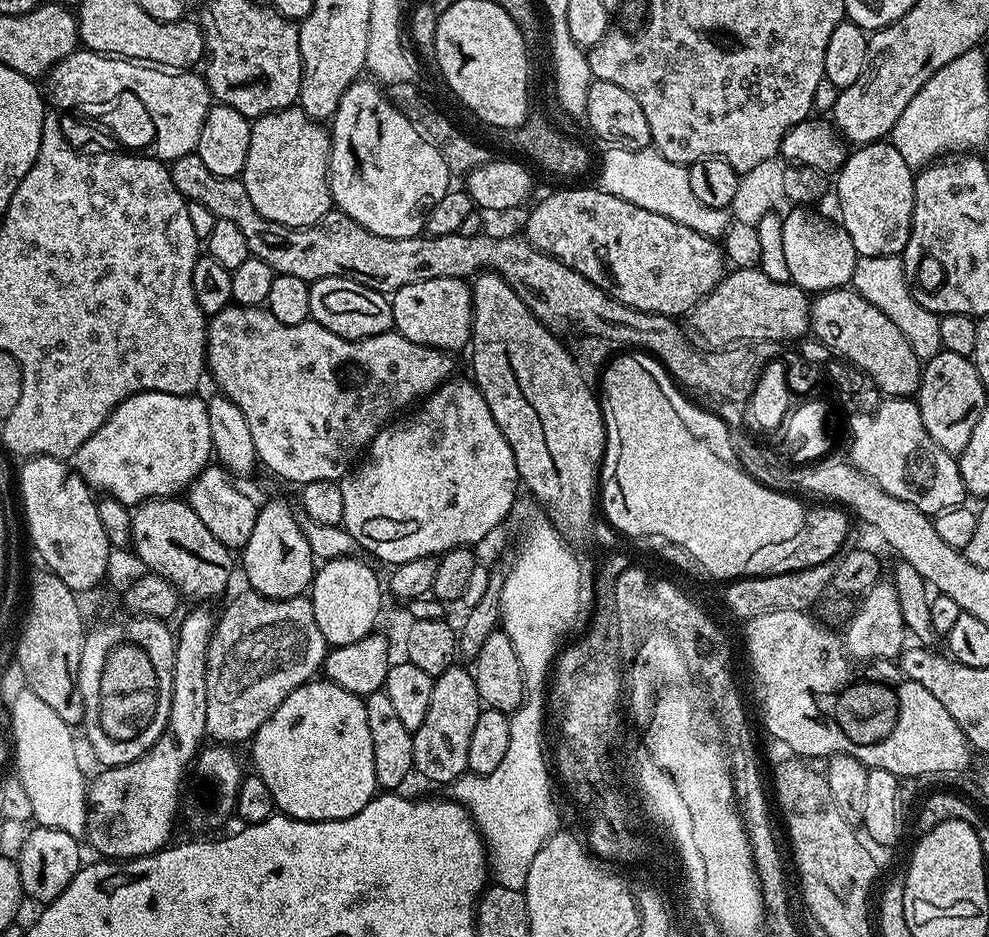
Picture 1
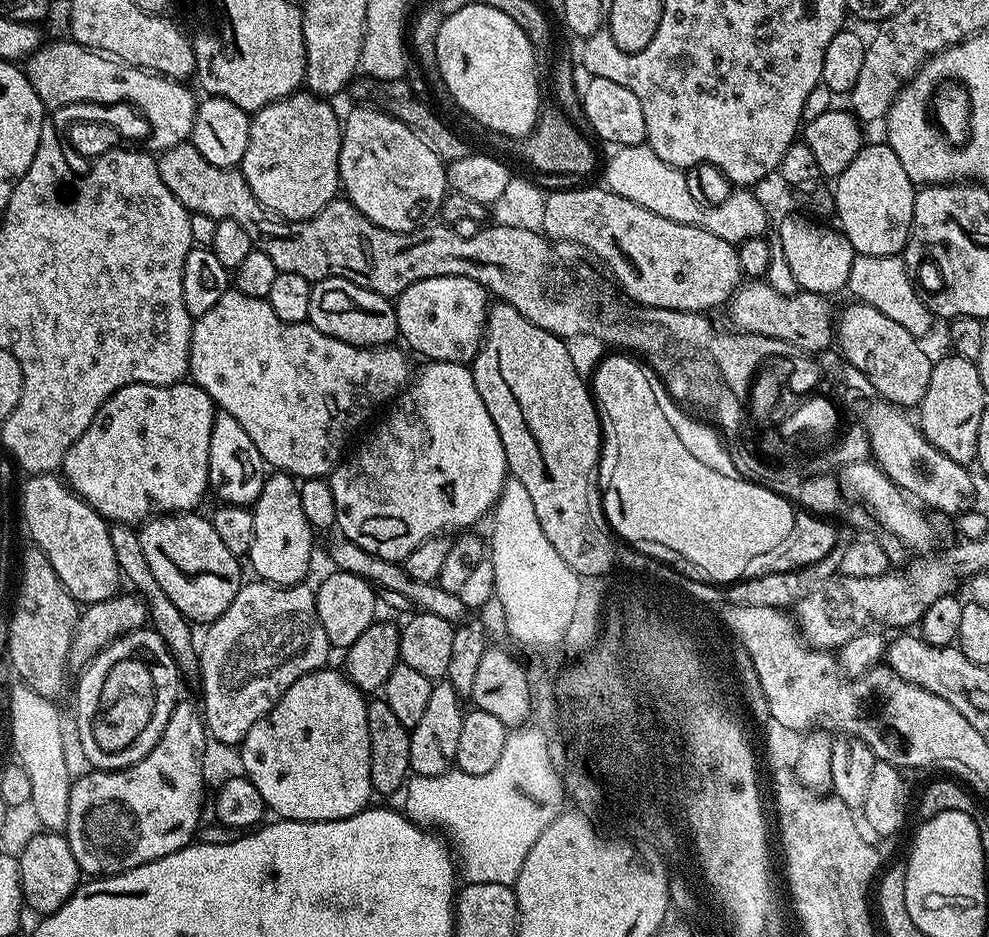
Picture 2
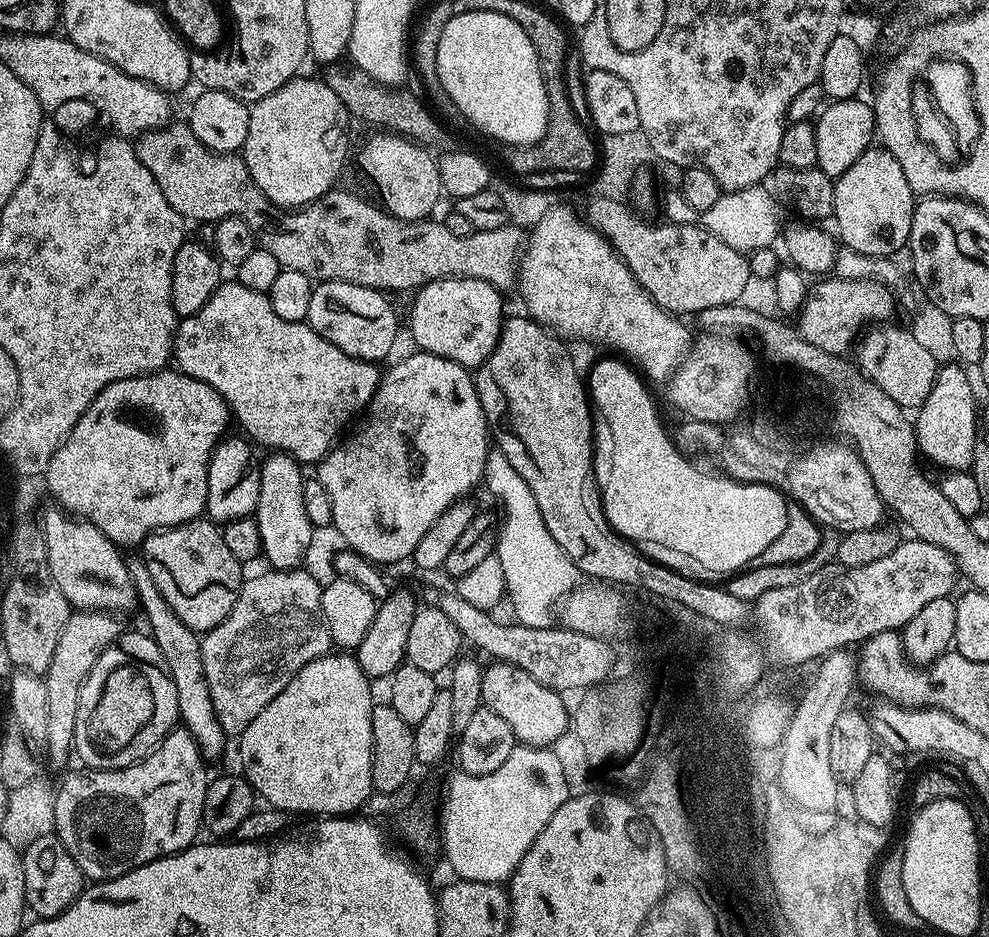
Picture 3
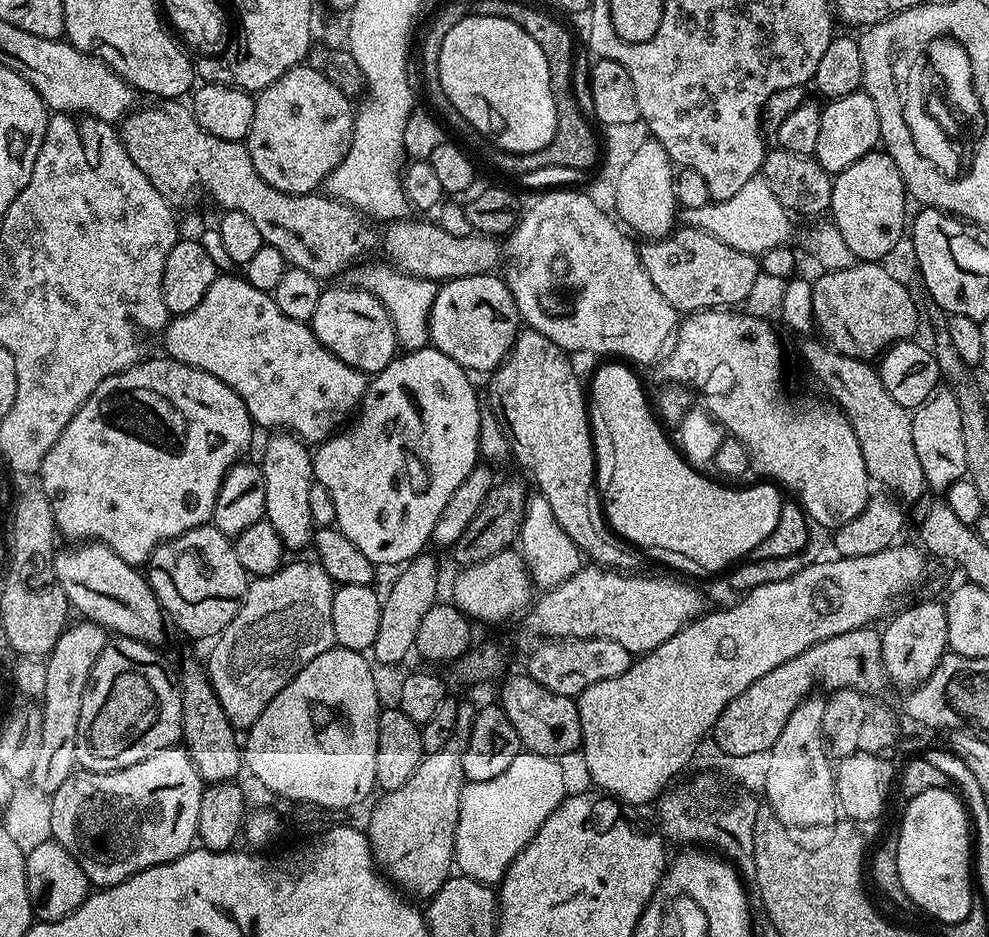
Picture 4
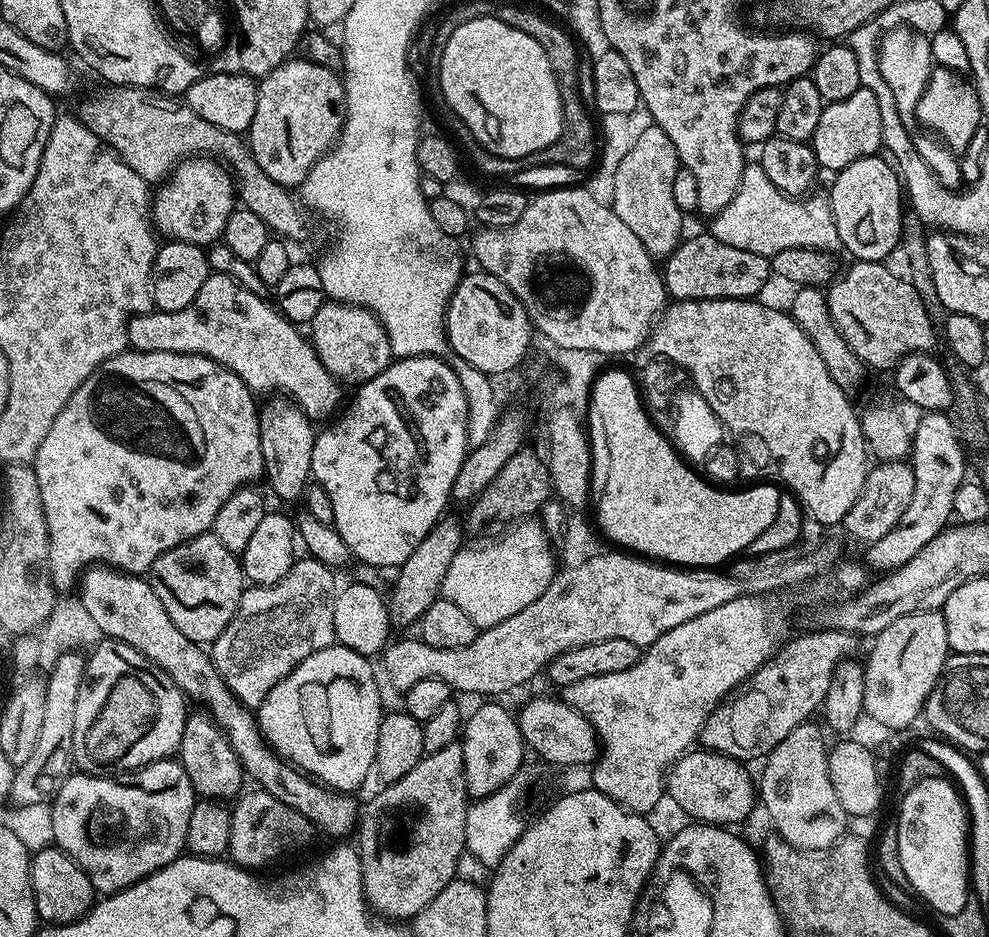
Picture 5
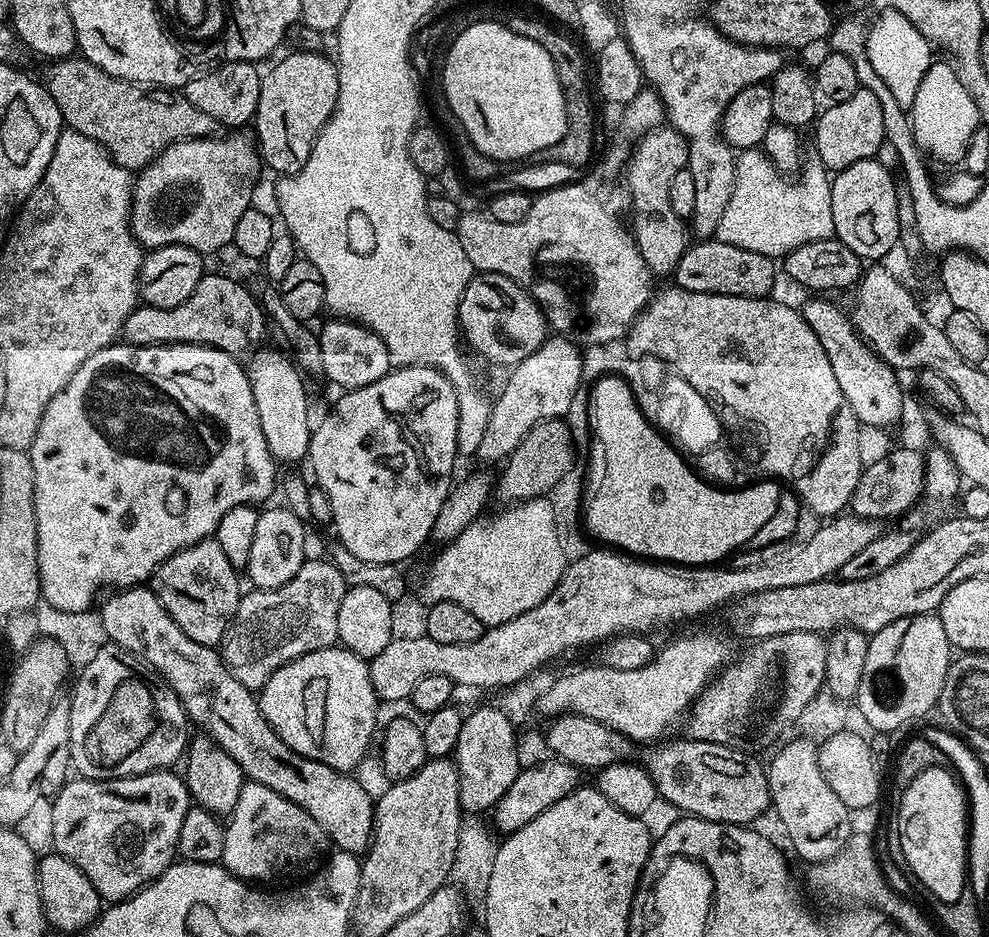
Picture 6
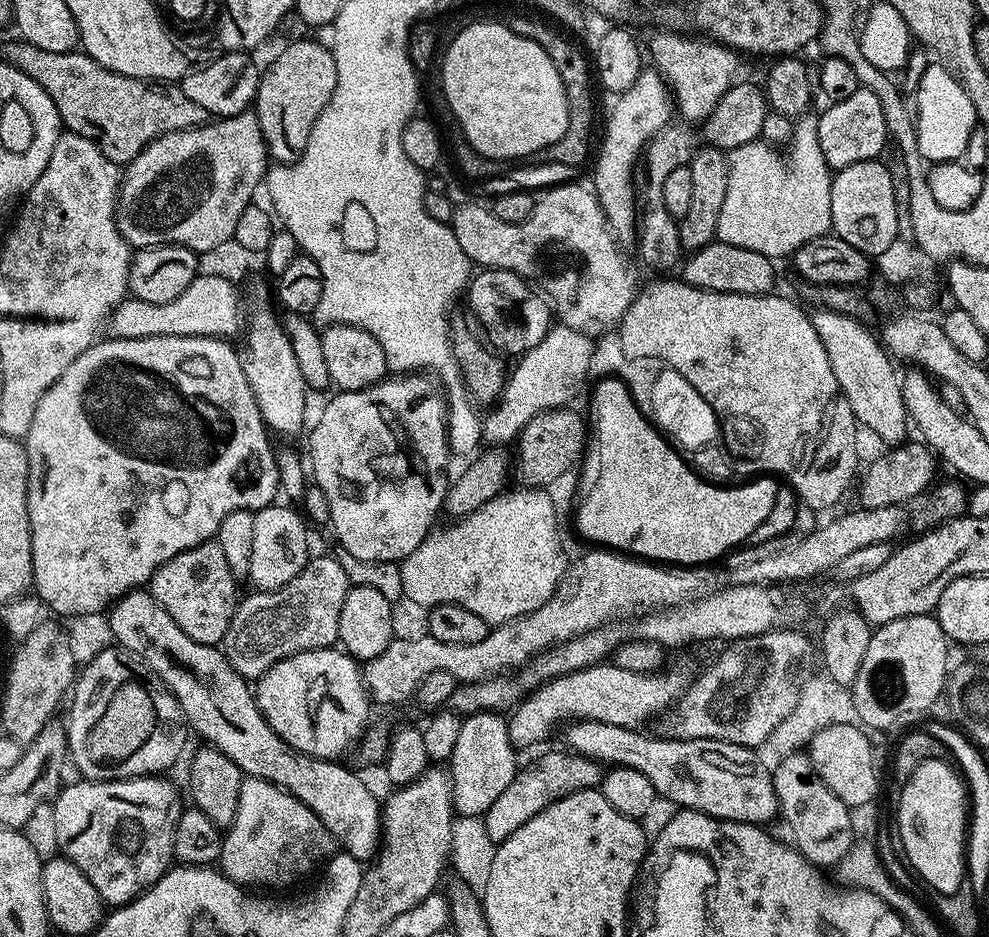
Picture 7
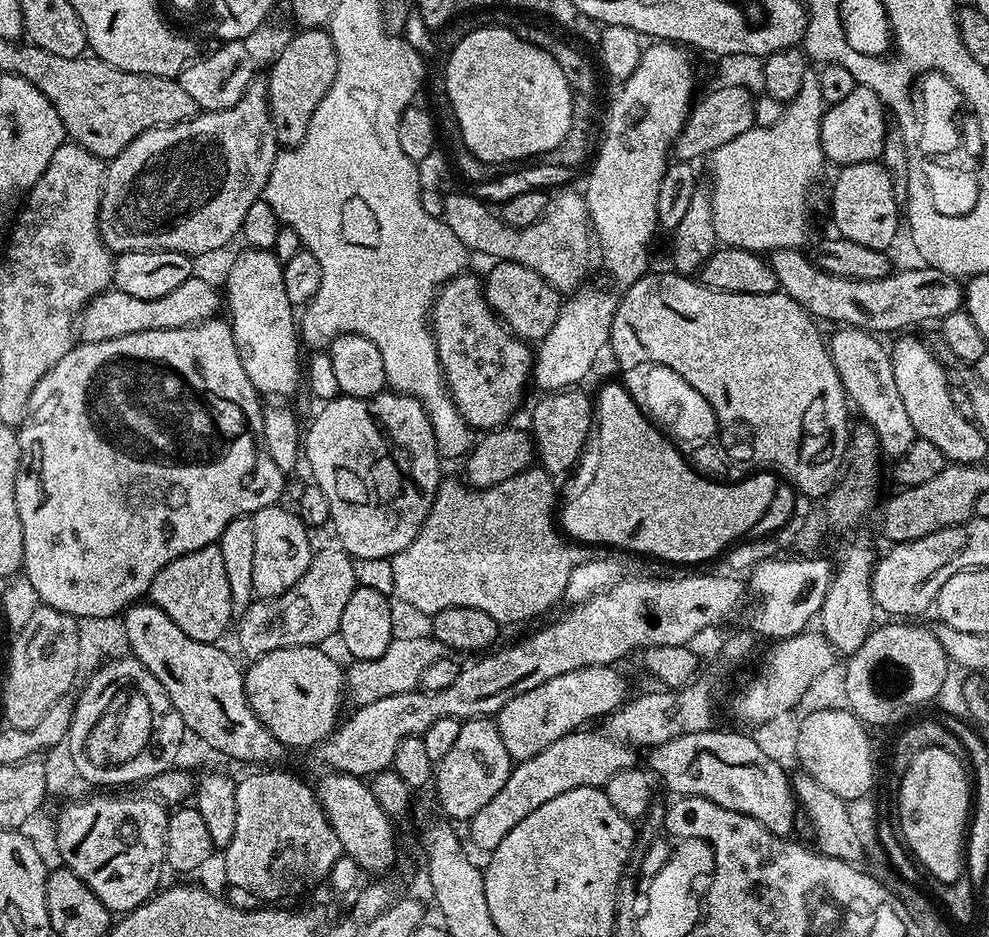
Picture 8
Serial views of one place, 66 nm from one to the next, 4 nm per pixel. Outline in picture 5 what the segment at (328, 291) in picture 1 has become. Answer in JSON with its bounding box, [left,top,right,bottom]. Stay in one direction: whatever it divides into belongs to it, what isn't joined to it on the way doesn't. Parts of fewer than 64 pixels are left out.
[310,302,394,385]

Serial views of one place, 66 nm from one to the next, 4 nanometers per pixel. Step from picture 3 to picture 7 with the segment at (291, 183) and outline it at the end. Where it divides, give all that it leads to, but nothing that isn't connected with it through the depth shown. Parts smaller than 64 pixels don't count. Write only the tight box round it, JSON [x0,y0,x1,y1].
[256,38,336,165]

